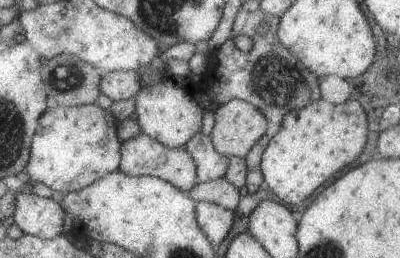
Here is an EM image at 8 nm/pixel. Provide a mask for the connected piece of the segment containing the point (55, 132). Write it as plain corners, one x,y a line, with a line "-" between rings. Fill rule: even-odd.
97,103
92,105
81,105
64,107
57,104
56,107
46,110
47,116
41,118
32,144
32,155
27,165
27,174
31,183
41,182
52,190
63,194
83,190
86,186
97,182
112,172
119,171
122,163
122,140
117,136
117,123
109,108
103,109

